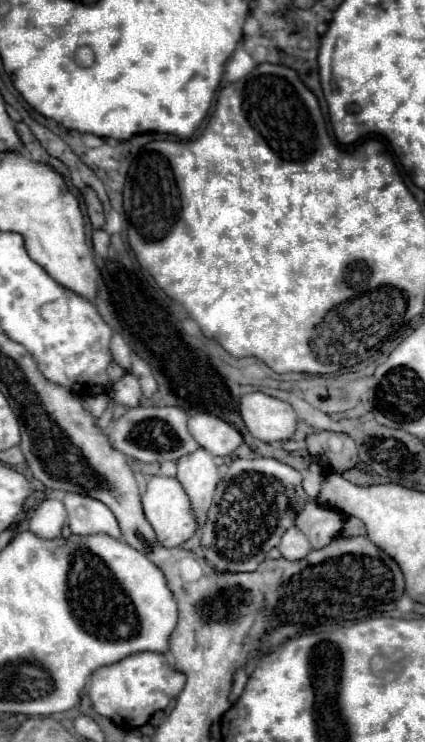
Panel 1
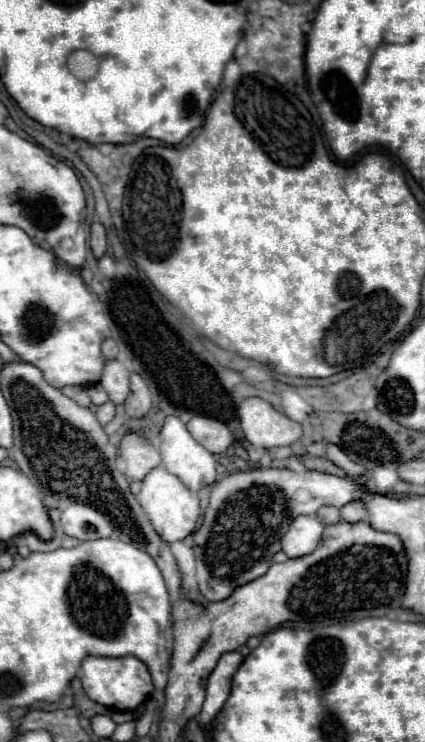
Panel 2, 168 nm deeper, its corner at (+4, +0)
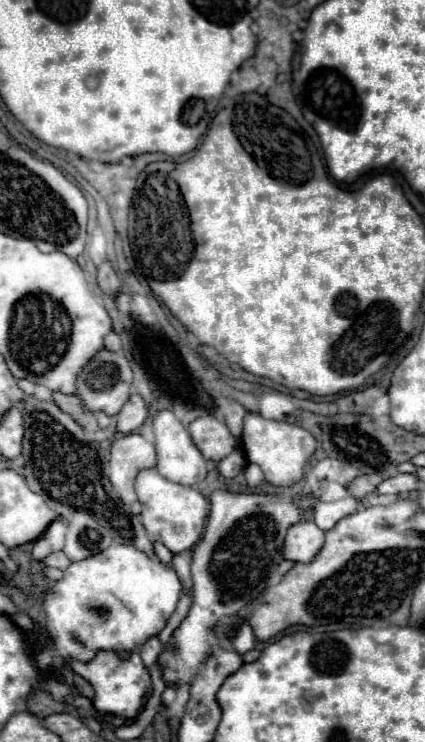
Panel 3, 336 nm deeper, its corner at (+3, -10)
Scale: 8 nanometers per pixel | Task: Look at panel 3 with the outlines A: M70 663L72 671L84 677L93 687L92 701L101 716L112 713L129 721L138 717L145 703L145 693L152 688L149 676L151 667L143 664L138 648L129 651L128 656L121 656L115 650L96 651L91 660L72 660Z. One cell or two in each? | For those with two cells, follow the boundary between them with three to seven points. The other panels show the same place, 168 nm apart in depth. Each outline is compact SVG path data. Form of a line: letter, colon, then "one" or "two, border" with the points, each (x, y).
A: one

